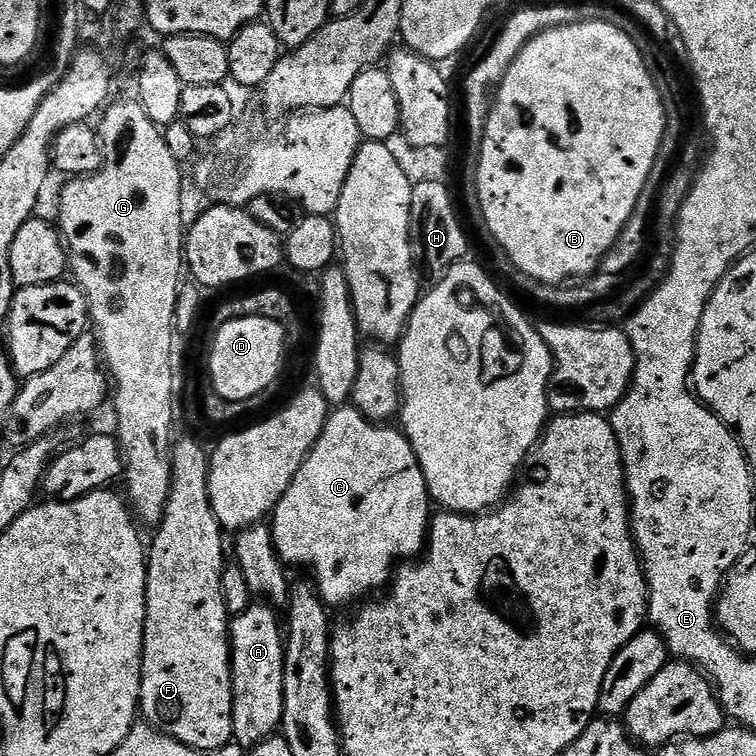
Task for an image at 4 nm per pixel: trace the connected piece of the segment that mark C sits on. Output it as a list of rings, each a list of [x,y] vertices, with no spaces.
[[[351,406],[337,407],[329,415],[328,421],[324,423],[324,429],[318,438],[318,442],[312,447],[310,454],[302,462],[298,474],[294,474],[286,494],[282,494],[282,498],[277,502],[274,511],[271,513],[270,527],[272,537],[276,543],[276,552],[280,559],[284,561],[285,565],[293,566],[292,564],[297,564],[300,568],[309,568],[312,571],[310,573],[311,579],[314,581],[317,590],[319,590],[320,597],[324,599],[329,609],[336,610],[336,608],[342,607],[343,604],[352,604],[355,600],[360,599],[360,601],[363,601],[365,598],[376,594],[371,594],[371,592],[378,591],[380,587],[383,589],[391,581],[394,575],[393,569],[397,565],[401,562],[411,562],[425,551],[430,517],[433,515],[434,508],[430,503],[426,478],[422,474],[422,466],[414,454],[411,442],[408,441],[408,437],[404,435],[399,427],[392,427],[396,426],[375,424],[373,420],[368,420],[361,414],[357,408]]]

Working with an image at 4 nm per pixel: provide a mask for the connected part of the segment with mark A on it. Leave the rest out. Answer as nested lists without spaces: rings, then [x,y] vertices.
[[[253,602],[246,610],[235,613],[230,620],[232,646],[232,735],[241,748],[250,750],[269,736],[277,735],[282,722],[282,674],[284,673],[285,637],[277,609],[264,602]]]

